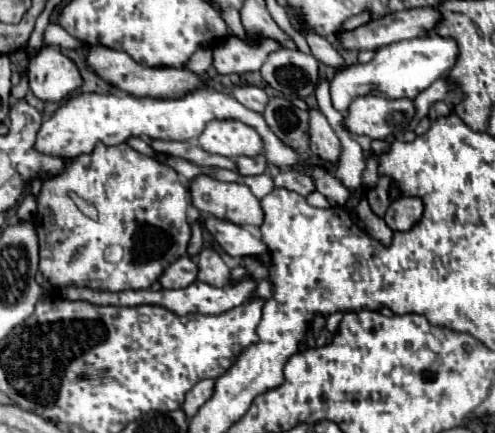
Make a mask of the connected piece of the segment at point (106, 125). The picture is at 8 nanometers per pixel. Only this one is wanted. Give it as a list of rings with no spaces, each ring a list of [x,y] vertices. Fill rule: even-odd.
[[[197,88],[183,98],[137,98],[137,96],[121,96],[121,94],[77,94],[69,98],[65,104],[61,104],[49,120],[45,120],[37,132],[35,150],[61,156],[61,158],[77,158],[81,154],[91,154],[95,144],[103,142],[105,146],[117,146],[127,142],[129,138],[141,138],[149,136],[155,140],[191,140],[199,138],[199,134],[205,130],[207,122],[211,120],[239,120],[259,132],[265,146],[265,158],[269,164],[275,164],[277,168],[291,168],[299,170],[301,174],[313,178],[317,192],[321,192],[331,206],[345,206],[347,196],[351,194],[349,188],[335,178],[333,170],[319,164],[303,164],[297,156],[297,150],[287,146],[283,140],[279,140],[273,130],[267,126],[263,114],[249,110],[247,106],[239,104],[229,94],[209,90],[209,88]]]

